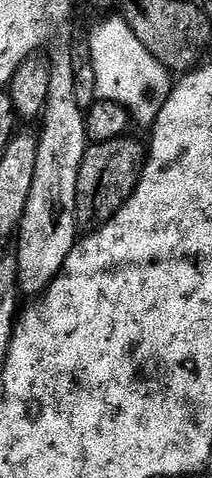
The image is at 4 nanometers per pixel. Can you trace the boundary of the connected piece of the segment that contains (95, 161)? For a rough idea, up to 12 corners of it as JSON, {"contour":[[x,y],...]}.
{"contour":[[133,136],[86,149],[77,224],[100,230],[136,190],[146,147]]}

